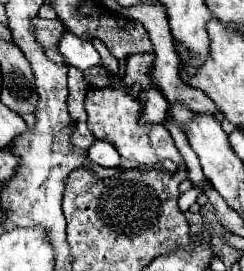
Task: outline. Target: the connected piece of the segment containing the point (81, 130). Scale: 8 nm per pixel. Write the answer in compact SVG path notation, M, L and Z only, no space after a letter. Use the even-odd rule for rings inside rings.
M78 123L76 125L76 133L72 135L72 145L78 145L82 149L88 149L92 143L96 141L96 137L92 135L92 131L88 129L86 123Z

